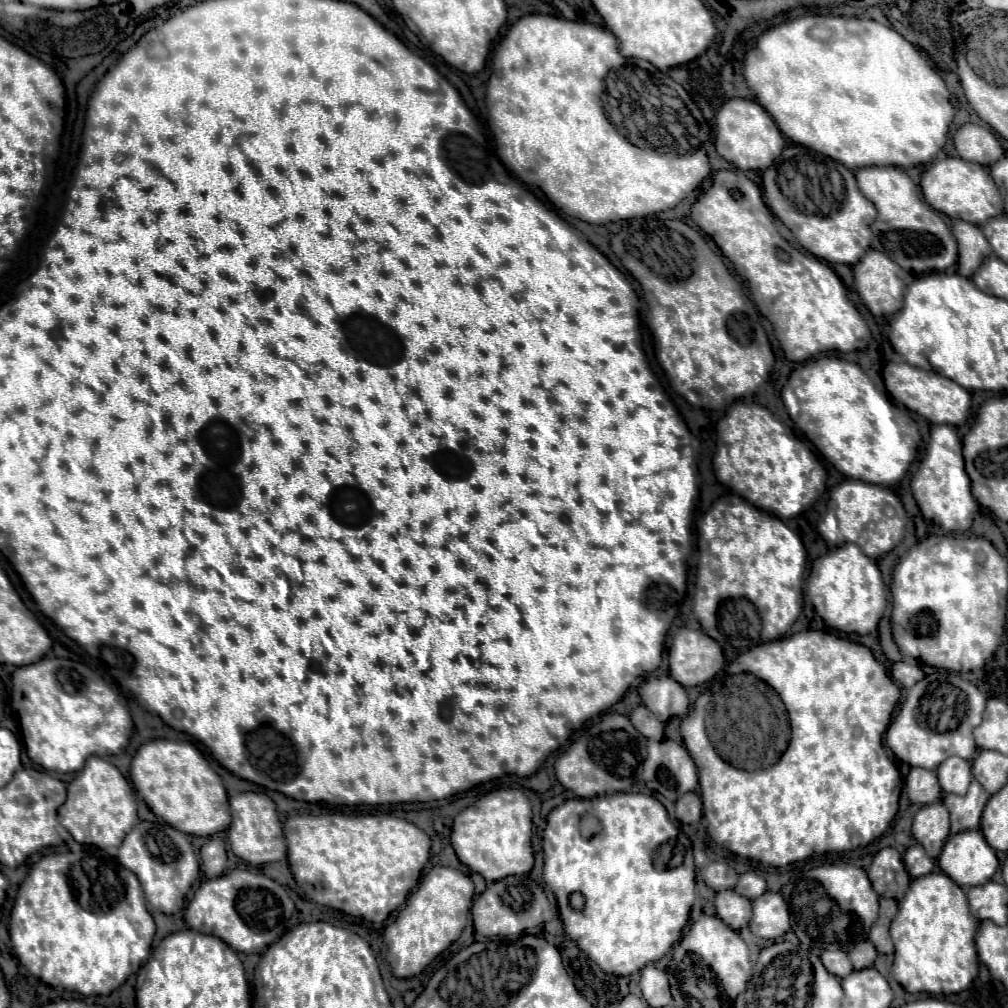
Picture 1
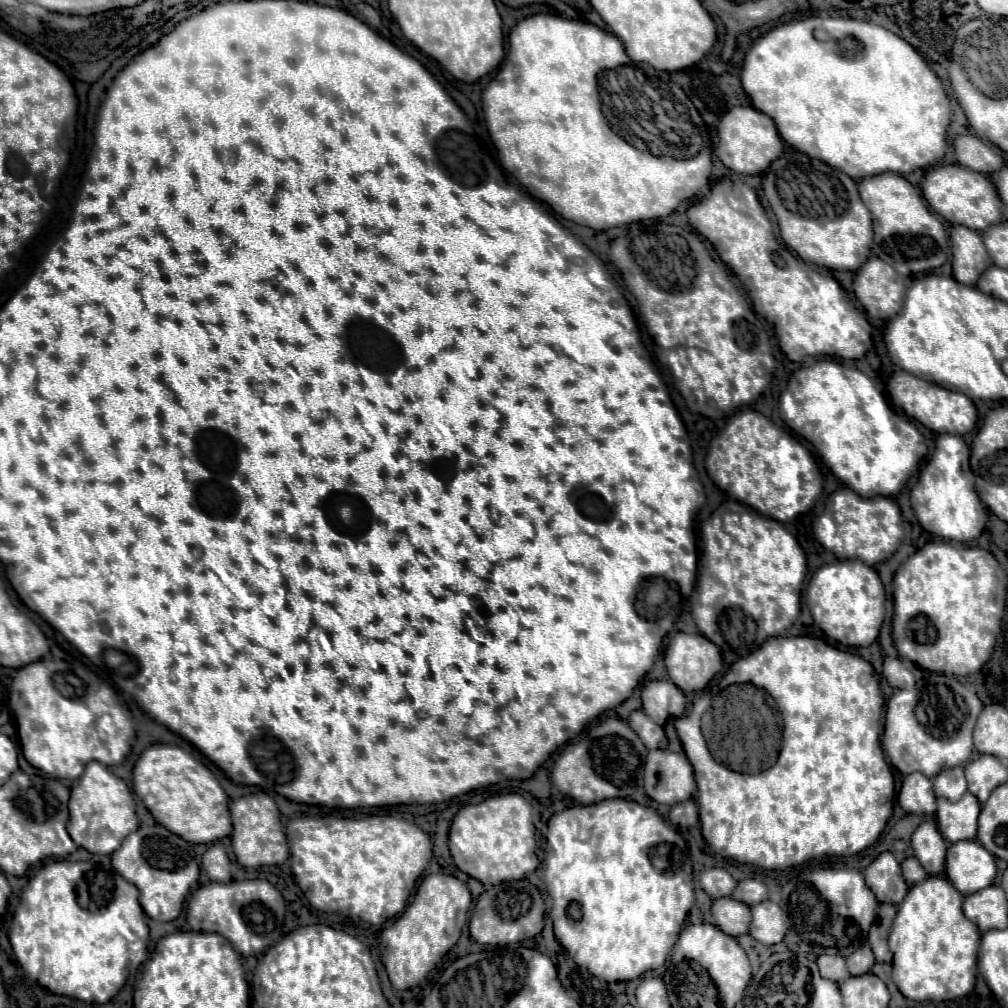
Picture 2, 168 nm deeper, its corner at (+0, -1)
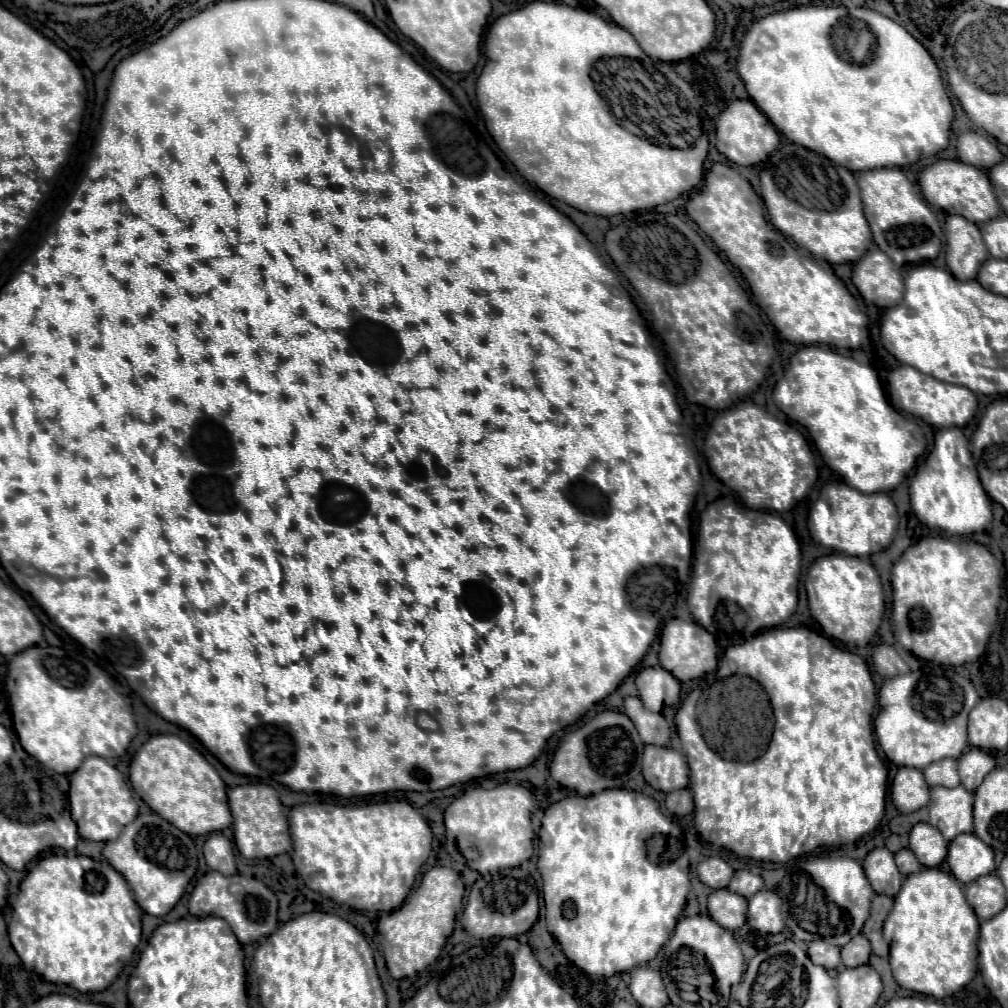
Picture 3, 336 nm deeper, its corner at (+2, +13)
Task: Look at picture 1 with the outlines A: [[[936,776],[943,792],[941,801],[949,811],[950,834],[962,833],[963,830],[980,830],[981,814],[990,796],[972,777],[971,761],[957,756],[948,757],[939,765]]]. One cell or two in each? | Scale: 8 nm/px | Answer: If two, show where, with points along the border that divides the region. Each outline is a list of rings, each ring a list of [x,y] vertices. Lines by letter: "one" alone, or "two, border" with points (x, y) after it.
A: two, border (974, 780), (962, 794), (954, 792), (943, 793)

